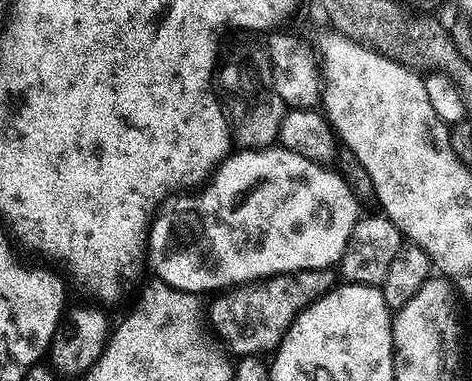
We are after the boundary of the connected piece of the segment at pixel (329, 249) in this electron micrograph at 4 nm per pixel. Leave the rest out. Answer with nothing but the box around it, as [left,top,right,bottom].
[149,146,361,294]

